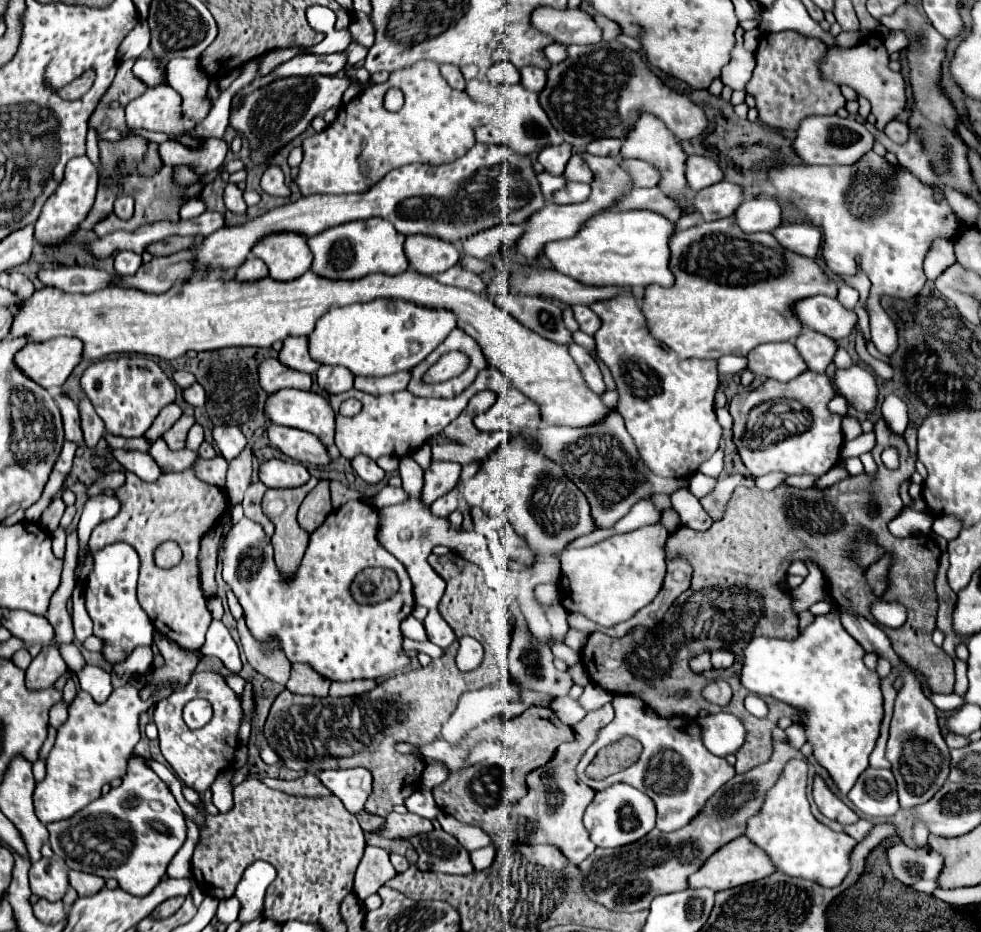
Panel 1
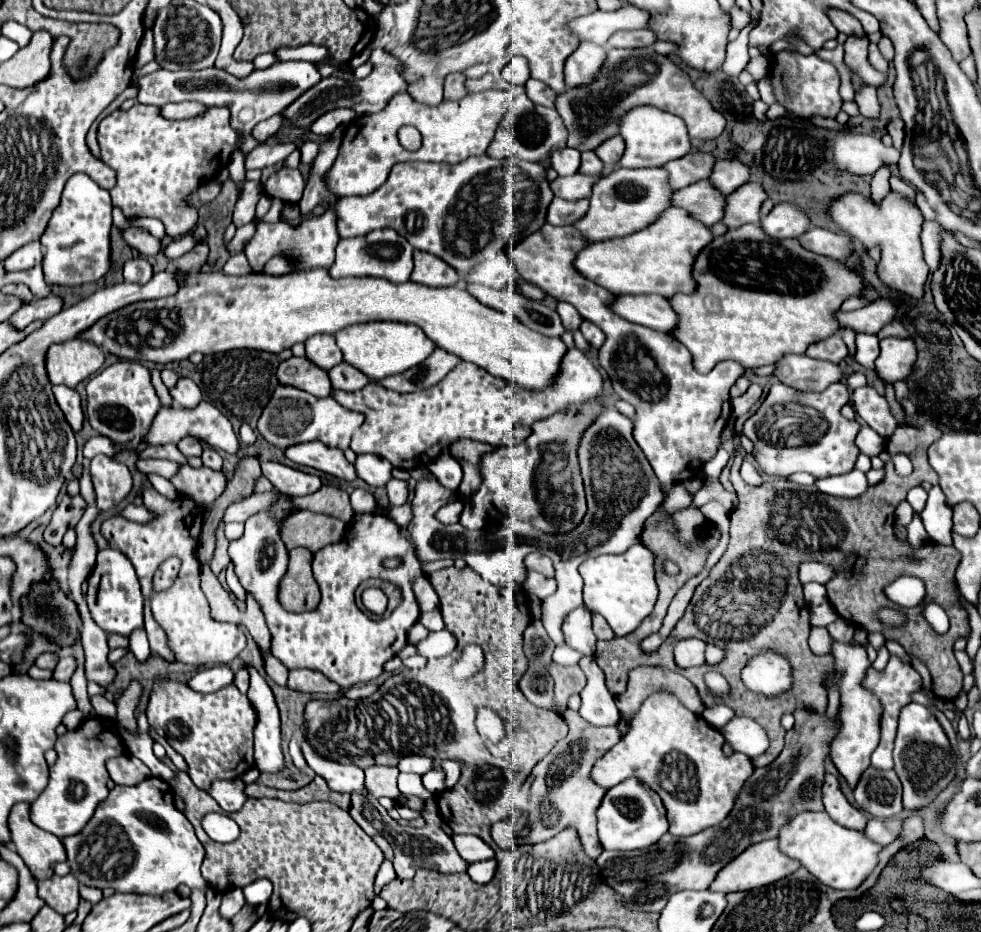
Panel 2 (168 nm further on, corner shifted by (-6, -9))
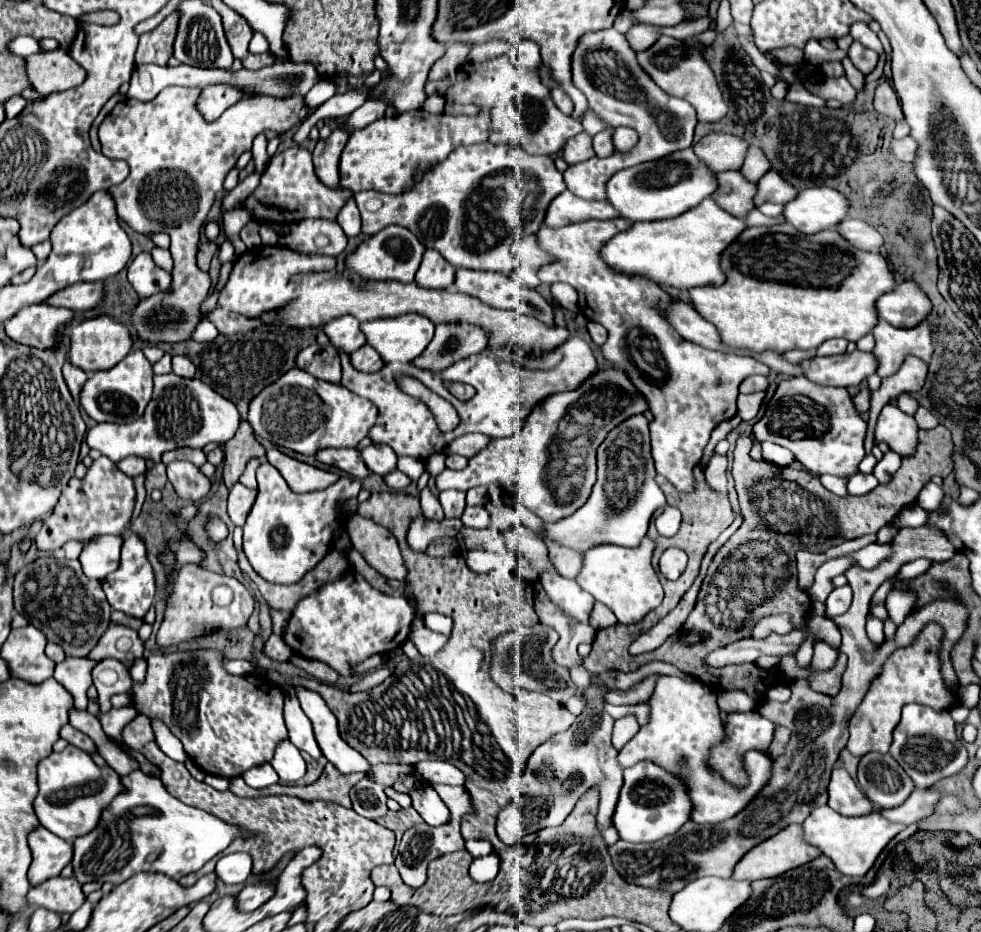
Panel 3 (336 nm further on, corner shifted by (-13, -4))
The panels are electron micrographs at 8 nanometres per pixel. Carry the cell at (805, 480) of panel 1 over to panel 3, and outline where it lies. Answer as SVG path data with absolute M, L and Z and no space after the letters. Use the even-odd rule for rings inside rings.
M855 473L849 479L849 495L867 495L879 485L875 475L865 475L865 473Z

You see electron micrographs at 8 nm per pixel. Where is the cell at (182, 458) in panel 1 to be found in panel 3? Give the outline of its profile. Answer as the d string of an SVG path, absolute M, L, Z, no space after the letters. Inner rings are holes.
M127 457L123 461L117 461L115 465L119 467L119 471L123 471L129 477L137 477L137 475L145 473L145 461L139 457Z

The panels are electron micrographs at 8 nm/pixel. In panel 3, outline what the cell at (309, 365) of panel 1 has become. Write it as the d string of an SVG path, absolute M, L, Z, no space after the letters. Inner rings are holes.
M343 315L343 317L327 323L325 333L329 335L335 349L343 349L345 353L353 353L365 345L359 325L361 325L361 321L357 321L353 315Z

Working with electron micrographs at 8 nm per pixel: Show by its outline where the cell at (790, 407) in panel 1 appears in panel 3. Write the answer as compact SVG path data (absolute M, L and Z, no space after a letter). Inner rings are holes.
M793 377L781 381L765 409L765 415L753 425L753 435L757 441L771 441L789 449L797 457L797 461L815 475L829 473L837 477L851 477L857 473L857 465L865 457L865 449L863 449L865 433L867 433L867 423L857 413L851 395L847 393L845 387L823 387L811 383L807 377Z

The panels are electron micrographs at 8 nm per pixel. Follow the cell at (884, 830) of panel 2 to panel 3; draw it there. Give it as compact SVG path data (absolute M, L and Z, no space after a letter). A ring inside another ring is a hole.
M931 787L923 789L923 791L915 789L903 805L893 807L893 809L885 809L881 813L889 821L911 825L911 823L917 823L919 819L929 817L935 811L935 805L939 803L939 799L941 799L941 791L933 791Z

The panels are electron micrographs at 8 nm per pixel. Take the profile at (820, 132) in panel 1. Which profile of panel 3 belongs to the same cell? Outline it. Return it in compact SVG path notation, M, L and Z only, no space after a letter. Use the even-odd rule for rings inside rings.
M909 135L903 137L903 139L899 139L899 141L893 141L893 143L891 143L891 151L893 151L901 161L909 161L909 163L915 161L917 149L919 149L919 145L917 145L915 139L911 139Z

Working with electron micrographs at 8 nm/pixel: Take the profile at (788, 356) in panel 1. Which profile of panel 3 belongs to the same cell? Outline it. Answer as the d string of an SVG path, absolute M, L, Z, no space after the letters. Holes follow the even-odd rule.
M853 351L833 357L813 357L801 361L805 369L805 377L817 385L831 385L831 387L851 387L865 381L869 375L875 373L875 355Z

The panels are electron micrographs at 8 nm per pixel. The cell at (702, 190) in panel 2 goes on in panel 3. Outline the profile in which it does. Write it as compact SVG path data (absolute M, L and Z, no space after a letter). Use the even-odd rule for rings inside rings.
M723 171L717 175L719 189L711 195L719 207L729 211L735 217L745 217L755 209L753 197L757 191L757 183L751 183L743 177L741 171Z

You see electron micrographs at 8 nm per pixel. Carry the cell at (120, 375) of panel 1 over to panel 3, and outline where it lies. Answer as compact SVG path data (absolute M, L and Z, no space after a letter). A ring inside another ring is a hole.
M141 349L131 351L121 363L111 369L95 371L93 377L87 379L83 391L79 393L81 409L95 419L97 423L133 423L139 419L151 399L153 393L153 367L141 353Z

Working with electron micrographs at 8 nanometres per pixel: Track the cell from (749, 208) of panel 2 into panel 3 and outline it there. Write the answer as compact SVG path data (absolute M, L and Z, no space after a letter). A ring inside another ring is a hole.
M769 171L759 181L759 193L755 197L755 205L759 207L765 201L783 205L783 203L789 203L791 199L795 199L795 195L797 195L797 189L791 187L791 183L787 183L779 175L779 171Z

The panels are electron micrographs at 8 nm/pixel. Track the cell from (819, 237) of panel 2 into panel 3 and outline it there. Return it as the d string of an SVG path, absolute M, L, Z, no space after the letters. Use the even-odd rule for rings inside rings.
M845 219L837 225L837 231L855 247L865 251L879 251L883 245L881 233L861 219Z

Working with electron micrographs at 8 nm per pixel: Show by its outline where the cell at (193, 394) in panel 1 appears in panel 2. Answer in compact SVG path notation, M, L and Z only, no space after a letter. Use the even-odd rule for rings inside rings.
M180 378L176 388L170 390L170 394L174 402L182 404L184 408L196 408L196 404L202 402L202 392L190 378Z

